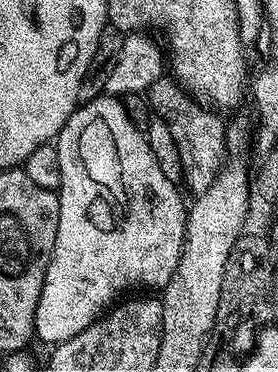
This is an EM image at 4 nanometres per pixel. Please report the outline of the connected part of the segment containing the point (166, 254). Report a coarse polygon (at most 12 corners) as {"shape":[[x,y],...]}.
{"shape":[[120,99],[55,143],[33,322],[59,345],[164,289],[186,201]]}

